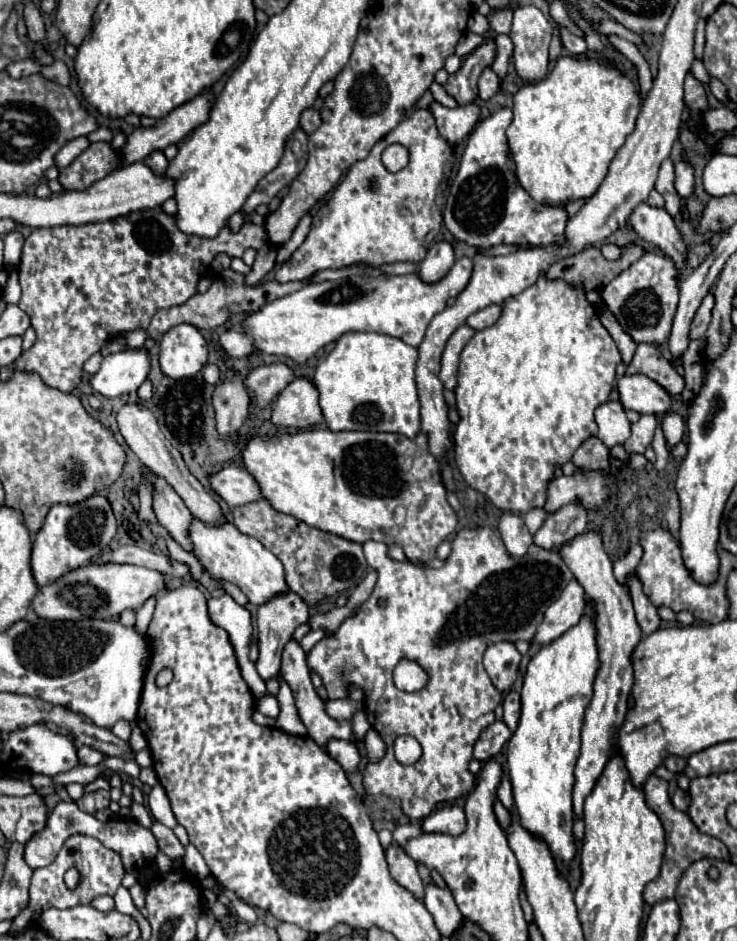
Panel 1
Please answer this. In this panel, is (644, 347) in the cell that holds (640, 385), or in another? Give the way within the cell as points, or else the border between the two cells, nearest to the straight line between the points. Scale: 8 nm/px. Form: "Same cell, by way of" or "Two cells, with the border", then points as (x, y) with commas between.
Two cells, with the border (626, 375), (644, 374), (649, 376), (651, 380), (655, 380), (657, 384), (665, 388), (672, 397)

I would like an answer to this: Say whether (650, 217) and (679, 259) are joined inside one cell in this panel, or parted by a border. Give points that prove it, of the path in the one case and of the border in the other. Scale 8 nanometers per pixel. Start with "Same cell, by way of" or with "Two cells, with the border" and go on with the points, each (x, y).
Same cell, by way of (658, 239)

